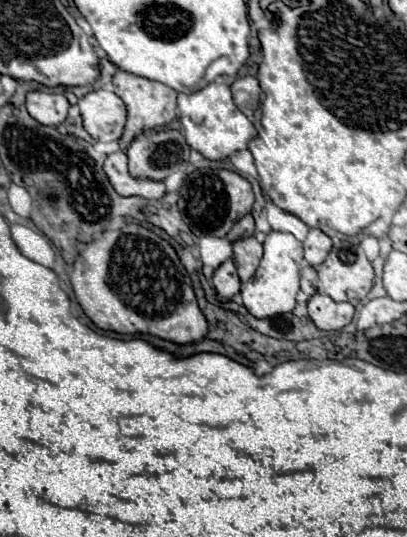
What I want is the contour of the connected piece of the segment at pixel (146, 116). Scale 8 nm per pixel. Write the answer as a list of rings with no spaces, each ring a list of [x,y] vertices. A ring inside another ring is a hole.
[[[117,71],[113,75],[113,93],[121,97],[121,101],[125,103],[125,109],[127,109],[127,123],[125,123],[123,135],[117,139],[121,151],[127,151],[131,141],[137,139],[139,135],[143,135],[145,131],[169,125],[177,119],[177,91],[173,91],[171,87],[167,87],[163,83],[135,77],[127,71]]]

